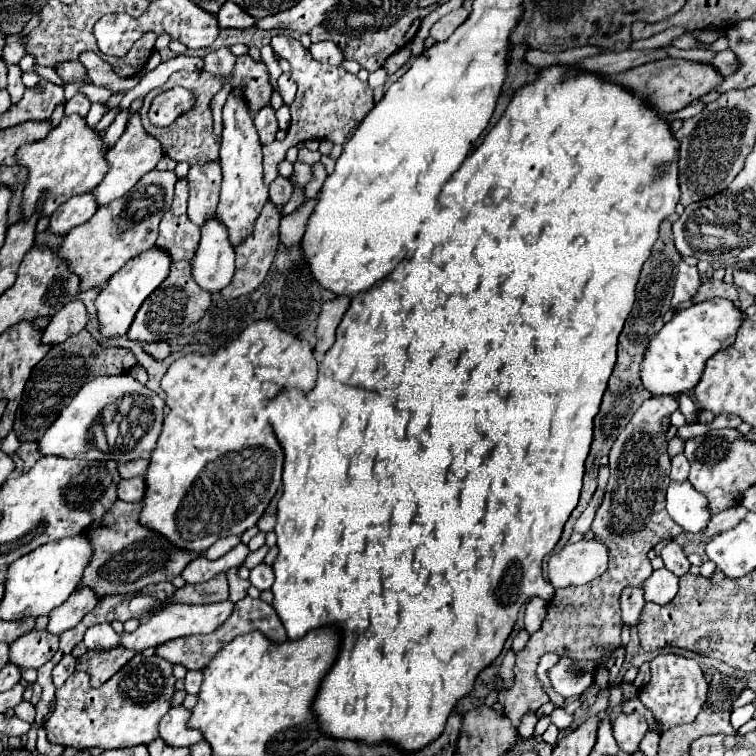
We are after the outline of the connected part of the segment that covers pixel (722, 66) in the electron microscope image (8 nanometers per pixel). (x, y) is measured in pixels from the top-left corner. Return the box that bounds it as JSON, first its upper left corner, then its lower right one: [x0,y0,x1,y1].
[709,49,739,75]

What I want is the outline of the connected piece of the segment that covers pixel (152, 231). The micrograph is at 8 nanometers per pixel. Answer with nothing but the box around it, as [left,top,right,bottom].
[59,169,177,291]

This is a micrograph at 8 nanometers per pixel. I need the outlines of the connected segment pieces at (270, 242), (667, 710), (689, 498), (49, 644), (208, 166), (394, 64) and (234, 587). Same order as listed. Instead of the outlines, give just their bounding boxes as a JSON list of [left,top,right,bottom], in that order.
[[219,201,281,299],[639,653,709,733],[667,481,711,533],[11,629,59,669],[189,159,221,225],[385,49,411,73],[227,569,251,603]]

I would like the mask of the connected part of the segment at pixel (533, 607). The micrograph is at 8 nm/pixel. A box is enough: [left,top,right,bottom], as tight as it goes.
[525,597,545,633]

